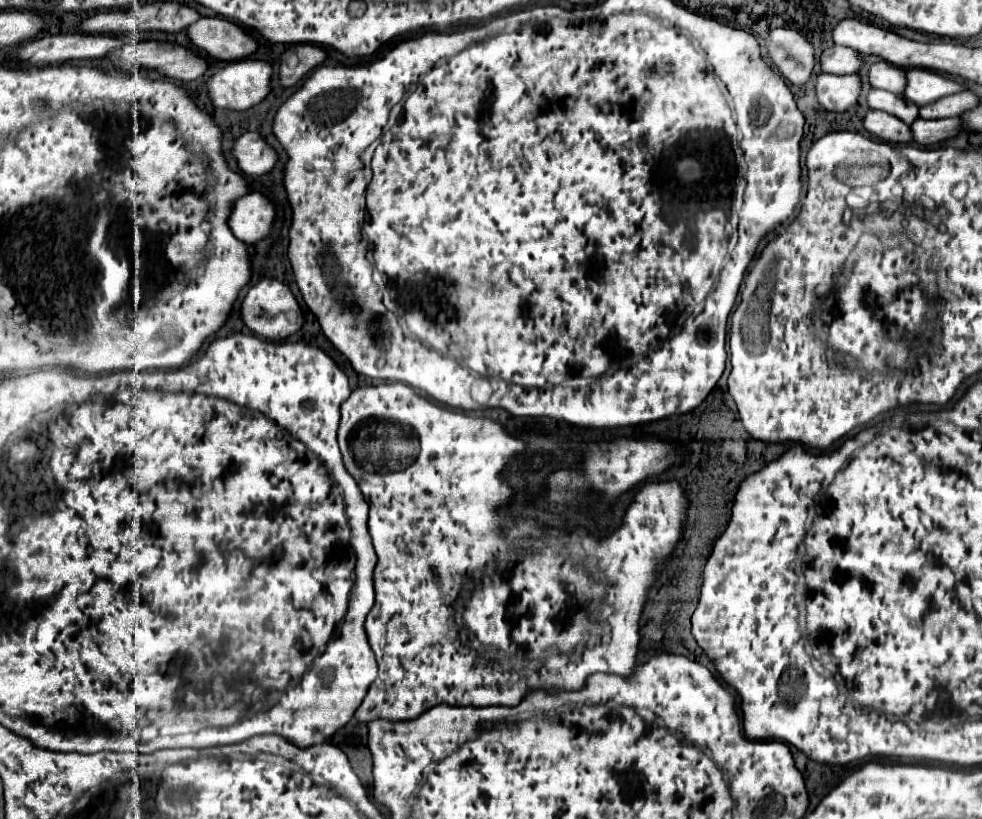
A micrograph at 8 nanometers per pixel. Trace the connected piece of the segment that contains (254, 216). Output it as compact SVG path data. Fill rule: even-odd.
M250 193L236 201L230 213L230 229L244 243L258 243L272 233L276 209L262 193Z

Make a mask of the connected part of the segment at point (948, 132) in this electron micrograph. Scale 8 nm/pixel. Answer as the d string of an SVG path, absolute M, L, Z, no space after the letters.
M956 117L936 119L936 121L916 119L912 125L912 133L914 133L914 141L920 145L936 145L936 143L942 143L946 139L962 135L962 131L958 131Z

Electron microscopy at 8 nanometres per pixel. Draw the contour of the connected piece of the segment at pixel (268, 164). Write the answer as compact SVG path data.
M244 133L234 145L234 157L238 167L246 175L270 173L278 161L274 147L270 147L260 133Z

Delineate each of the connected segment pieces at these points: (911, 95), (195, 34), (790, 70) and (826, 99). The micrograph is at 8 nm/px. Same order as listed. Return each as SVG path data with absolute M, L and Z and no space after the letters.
M910 69L906 73L906 77L908 77L908 85L904 89L904 97L918 105L934 103L946 95L966 91L964 85L960 85L940 73L932 73L928 69Z
M202 17L186 31L190 41L214 59L240 61L258 49L258 41L230 19Z
M772 29L768 37L768 55L772 65L794 85L804 85L816 65L816 53L794 29Z
M822 73L816 81L818 103L828 111L848 111L858 103L862 81L858 75Z

